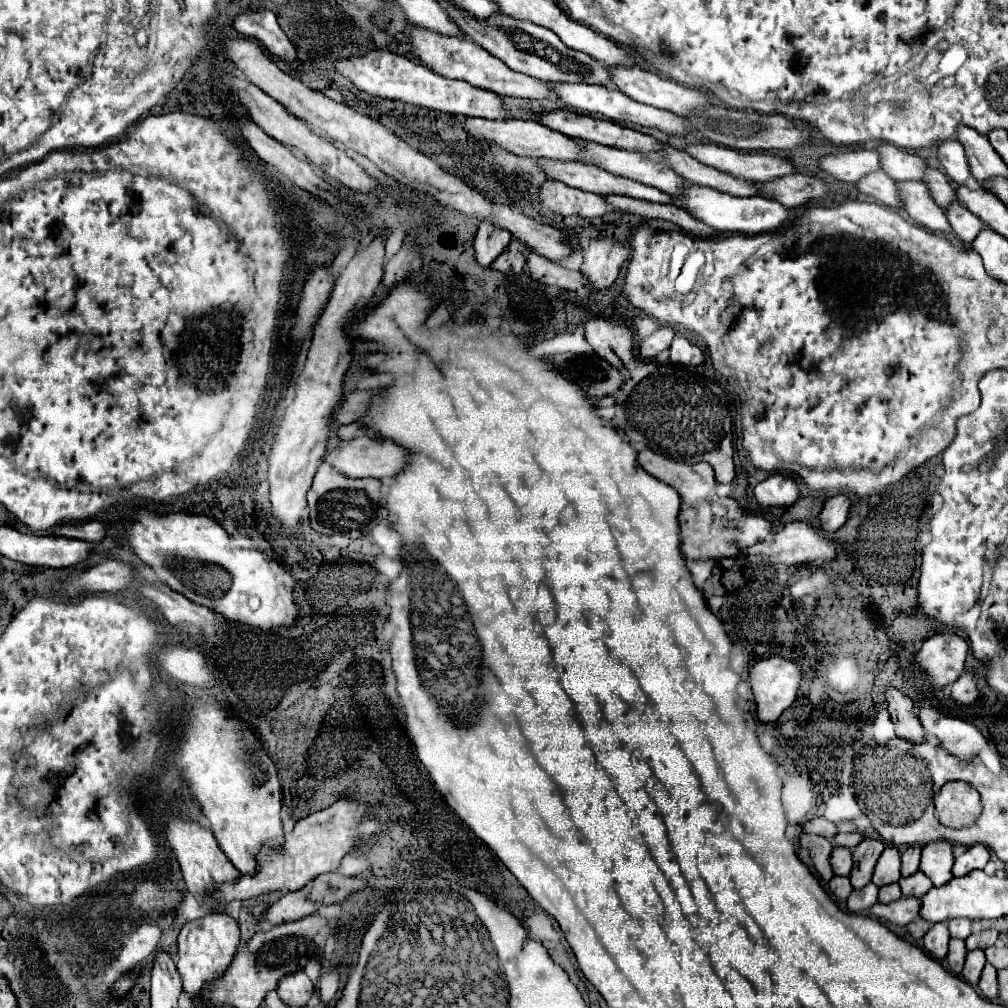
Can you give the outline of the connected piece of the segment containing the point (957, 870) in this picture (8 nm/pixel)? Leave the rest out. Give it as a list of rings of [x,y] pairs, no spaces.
[[[976,845],[976,847],[968,847],[968,851],[960,857],[956,857],[954,861],[954,877],[962,877],[962,875],[968,875],[970,871],[974,869],[984,869],[984,865],[988,863],[990,859],[990,851],[988,847],[984,845]]]

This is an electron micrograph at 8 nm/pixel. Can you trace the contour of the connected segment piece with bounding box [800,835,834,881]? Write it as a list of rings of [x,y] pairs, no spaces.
[[[802,835],[800,837],[800,847],[808,849],[810,859],[812,859],[814,869],[820,875],[820,879],[830,881],[834,877],[832,867],[830,867],[832,843],[828,839],[824,839],[824,837],[818,837],[818,835]]]

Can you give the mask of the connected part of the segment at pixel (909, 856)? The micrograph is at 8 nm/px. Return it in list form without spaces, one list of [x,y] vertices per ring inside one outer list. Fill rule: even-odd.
[[[914,845],[914,847],[904,849],[904,853],[902,853],[902,867],[900,867],[902,877],[908,877],[908,875],[916,873],[918,865],[920,865],[920,847]]]

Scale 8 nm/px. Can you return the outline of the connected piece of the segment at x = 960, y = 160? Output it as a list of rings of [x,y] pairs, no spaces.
[[[944,141],[938,147],[938,161],[944,167],[946,175],[954,179],[958,185],[966,183],[970,179],[970,167],[966,163],[964,147],[958,141]]]

